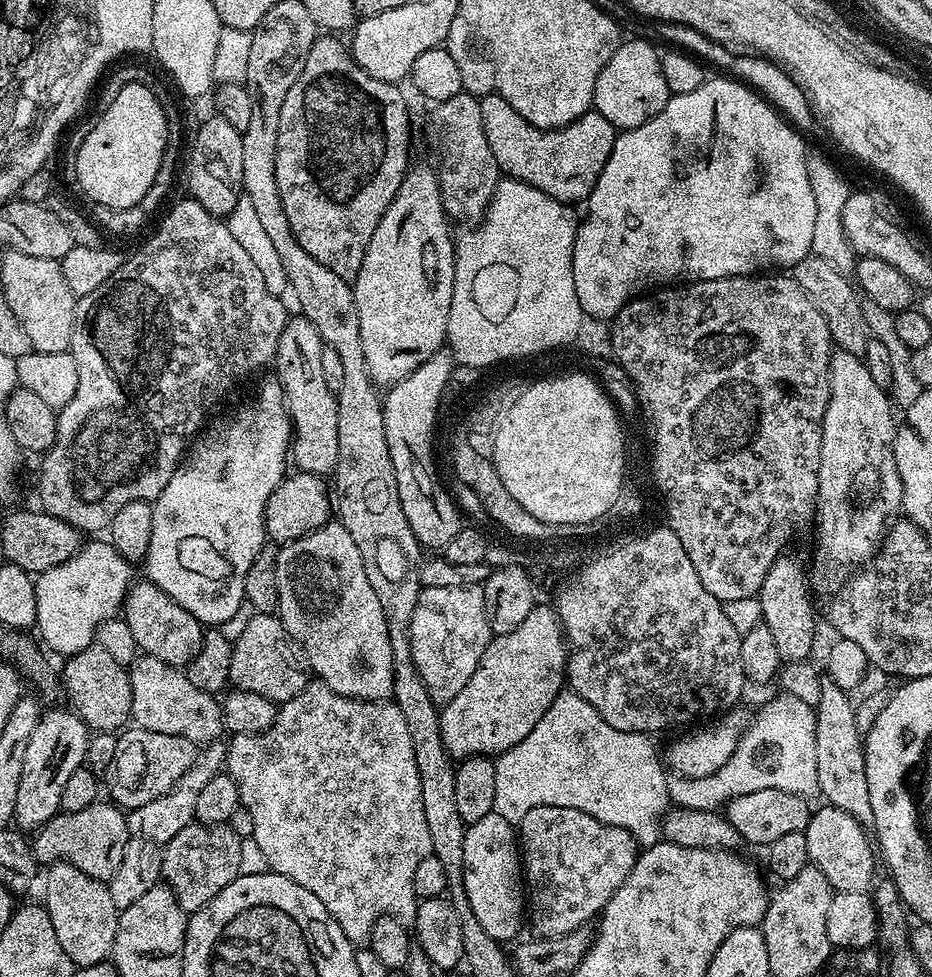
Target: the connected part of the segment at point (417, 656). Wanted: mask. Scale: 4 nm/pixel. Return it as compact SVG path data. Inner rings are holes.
M421 587L420 597L408 627L410 654L430 698L443 706L470 682L470 674L478 670L478 662L493 637L486 618L483 587Z

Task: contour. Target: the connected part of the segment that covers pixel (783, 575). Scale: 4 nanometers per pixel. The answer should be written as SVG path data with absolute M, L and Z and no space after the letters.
M788 554L781 555L766 574L766 582L760 588L759 599L763 616L762 624L768 627L773 635L781 661L784 664L797 664L799 660L808 660L811 657L812 647L816 644L816 612L812 609L812 596L808 593L808 582L804 578L799 562L791 560Z

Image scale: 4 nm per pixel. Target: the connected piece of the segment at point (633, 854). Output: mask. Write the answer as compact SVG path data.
M538 806L534 810L530 810L530 814L526 814L526 818L522 818L519 822L518 844L522 849L522 876L526 881L526 916L530 924L532 920L532 928L536 931L533 933L542 940L561 936L562 934L570 934L574 930L585 927L589 923L587 920L593 919L592 921L595 921L603 913L604 908L610 902L610 898L614 898L618 886L622 886L622 882L626 882L630 870L634 870L638 855L636 839L626 830L622 830L618 826L603 824L598 822L598 818L594 818L582 810L574 810L566 806Z

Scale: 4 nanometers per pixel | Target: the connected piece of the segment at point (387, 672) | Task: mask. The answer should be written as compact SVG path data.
M330 520L317 531L304 535L302 538L294 539L288 544L281 545L276 553L275 581L278 582L279 598L277 615L288 636L300 645L304 653L305 663L315 674L315 677L321 683L330 686L335 693L342 694L344 697L354 697L356 700L389 699L393 690L393 651L390 649L389 628L386 626L385 612L382 610L378 594L375 593L373 586L370 585L370 580L366 576L365 564L362 562L362 556L350 532L339 521Z

